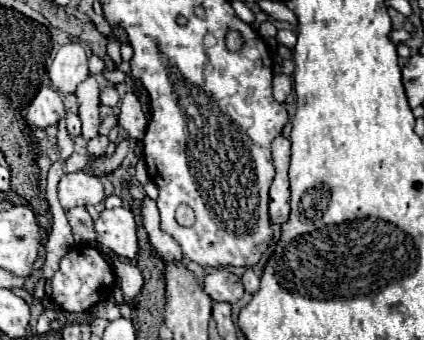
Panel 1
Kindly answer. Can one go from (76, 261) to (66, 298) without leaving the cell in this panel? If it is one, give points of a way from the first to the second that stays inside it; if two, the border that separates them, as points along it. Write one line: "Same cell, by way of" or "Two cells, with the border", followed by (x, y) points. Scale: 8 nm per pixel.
Same cell, by way of (73, 280)

